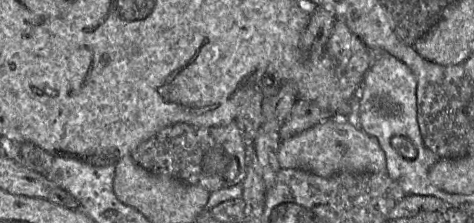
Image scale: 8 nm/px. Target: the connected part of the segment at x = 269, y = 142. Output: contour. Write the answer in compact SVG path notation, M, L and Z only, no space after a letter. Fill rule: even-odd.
M262 123L253 145L258 161L263 169L263 180L266 190L275 184L276 176L281 169L278 161L280 143L280 129L265 131Z

